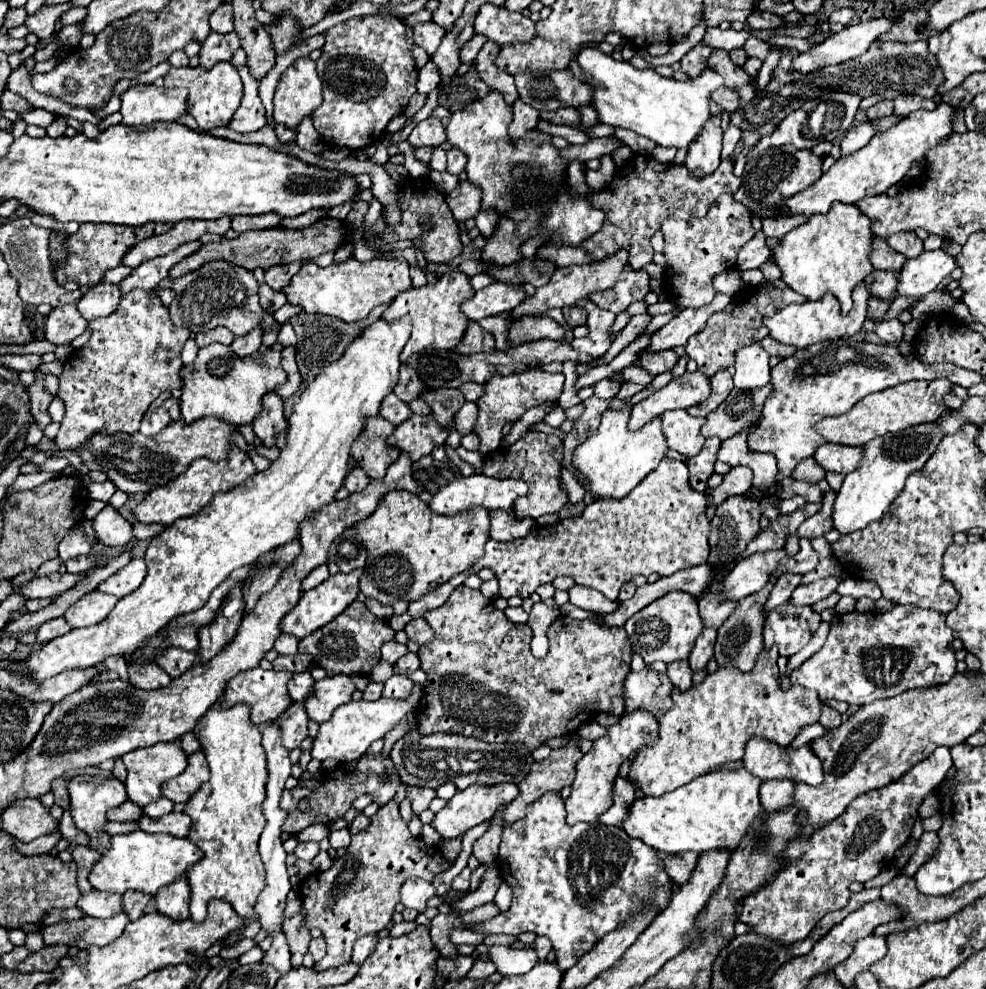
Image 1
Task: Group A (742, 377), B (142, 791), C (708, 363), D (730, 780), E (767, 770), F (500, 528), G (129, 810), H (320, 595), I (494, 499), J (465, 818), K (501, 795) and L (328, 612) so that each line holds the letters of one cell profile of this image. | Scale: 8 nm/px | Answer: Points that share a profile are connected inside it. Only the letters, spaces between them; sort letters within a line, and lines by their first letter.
A
B
C
D
E
F
G
H L
I
J K

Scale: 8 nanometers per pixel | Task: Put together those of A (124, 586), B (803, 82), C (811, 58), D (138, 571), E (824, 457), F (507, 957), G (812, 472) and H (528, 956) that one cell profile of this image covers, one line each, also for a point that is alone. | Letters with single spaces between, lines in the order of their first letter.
A D
B
C
E
F H
G

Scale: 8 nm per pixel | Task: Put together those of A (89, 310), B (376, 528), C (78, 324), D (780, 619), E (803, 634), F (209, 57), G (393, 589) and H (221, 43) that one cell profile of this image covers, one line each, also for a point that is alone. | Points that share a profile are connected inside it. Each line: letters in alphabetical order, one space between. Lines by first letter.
A
B G
C
D E
F H

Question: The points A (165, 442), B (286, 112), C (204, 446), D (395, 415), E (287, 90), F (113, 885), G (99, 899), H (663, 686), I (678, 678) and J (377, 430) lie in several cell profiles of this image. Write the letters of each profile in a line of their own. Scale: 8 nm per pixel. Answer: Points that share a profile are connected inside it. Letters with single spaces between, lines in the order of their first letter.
A C
B E
D
F
G
H
I
J

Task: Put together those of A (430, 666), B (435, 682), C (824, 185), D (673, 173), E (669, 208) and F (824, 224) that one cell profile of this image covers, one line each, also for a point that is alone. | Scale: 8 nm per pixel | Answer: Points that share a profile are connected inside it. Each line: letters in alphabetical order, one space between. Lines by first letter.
A B
C
D E
F

